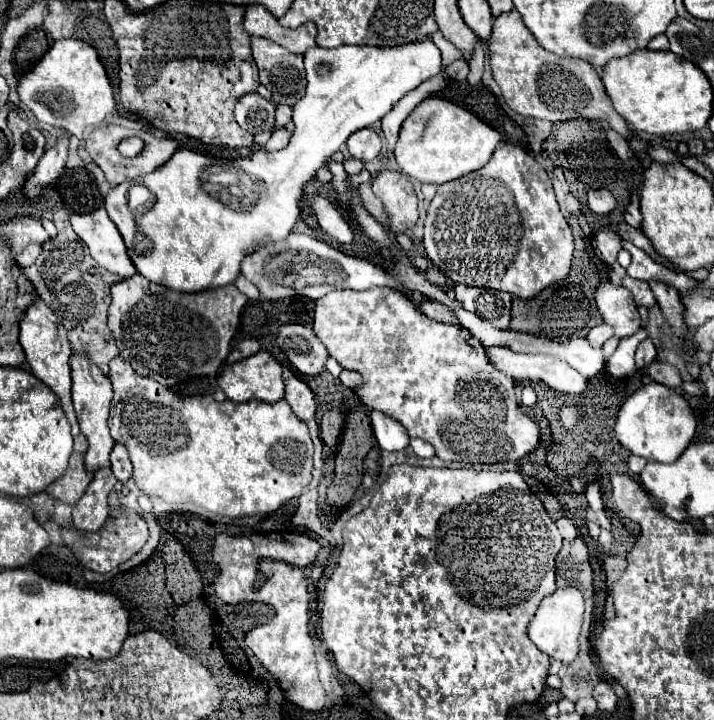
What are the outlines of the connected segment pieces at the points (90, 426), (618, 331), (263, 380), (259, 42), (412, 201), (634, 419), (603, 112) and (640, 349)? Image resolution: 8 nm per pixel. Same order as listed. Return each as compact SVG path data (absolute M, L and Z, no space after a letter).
M81 354L71 356L71 378L73 378L73 388L71 388L73 408L75 408L79 426L81 426L81 434L89 442L89 448L87 448L87 454L85 454L85 470L95 474L101 468L111 466L109 454L111 454L111 448L113 448L115 442L109 434L107 418L109 418L109 404L111 404L113 390L111 390L109 378L105 374L101 374L101 370L93 362L89 362L87 356L81 356Z
M603 282L595 292L595 302L603 320L613 328L613 334L623 340L633 336L641 328L641 316L637 304L627 288Z
M259 350L257 354L237 364L225 366L217 382L233 402L277 402L283 398L285 388L281 378L281 364L267 350Z
M251 36L251 50L259 68L261 84L273 94L275 104L293 106L299 98L303 98L307 82L301 54L293 54L259 36Z
M381 170L373 178L373 192L381 198L389 228L395 236L413 228L419 220L417 196L409 178L397 170Z
M649 382L627 396L615 422L615 436L629 452L665 464L675 462L687 450L695 432L697 418L693 416L687 400L669 386L661 386L657 382Z
M517 10L501 14L493 22L493 36L489 38L489 60L493 78L499 84L507 106L517 114L543 118L549 122L571 118L605 120L623 138L629 138L633 134L611 106L595 68L589 66L589 62L585 60L557 56L539 46L539 42L535 42L535 38L531 36L531 30L523 24Z
M645 338L645 340L637 346L637 352L635 352L635 364L637 364L637 368L641 370L643 366L651 364L651 362L655 360L655 356L657 356L657 348L655 348L653 340L651 340L651 338Z

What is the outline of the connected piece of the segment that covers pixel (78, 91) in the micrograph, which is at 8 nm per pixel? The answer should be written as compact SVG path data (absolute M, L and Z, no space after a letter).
M77 38L57 40L41 58L39 66L19 78L17 92L39 122L63 128L77 138L81 138L83 128L99 126L115 112L113 86L97 50L89 42Z

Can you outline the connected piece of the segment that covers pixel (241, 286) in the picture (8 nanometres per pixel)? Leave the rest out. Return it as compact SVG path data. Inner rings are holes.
M240 275L234 282L238 290L246 295L248 299L255 301L260 297L258 288L249 282L243 275Z

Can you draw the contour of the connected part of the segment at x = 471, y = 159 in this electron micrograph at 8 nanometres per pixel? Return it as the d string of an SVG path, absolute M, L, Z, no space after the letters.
M429 96L405 118L397 144L395 160L399 168L419 182L445 184L473 170L483 168L501 140L501 134L481 122L469 110L439 96Z

